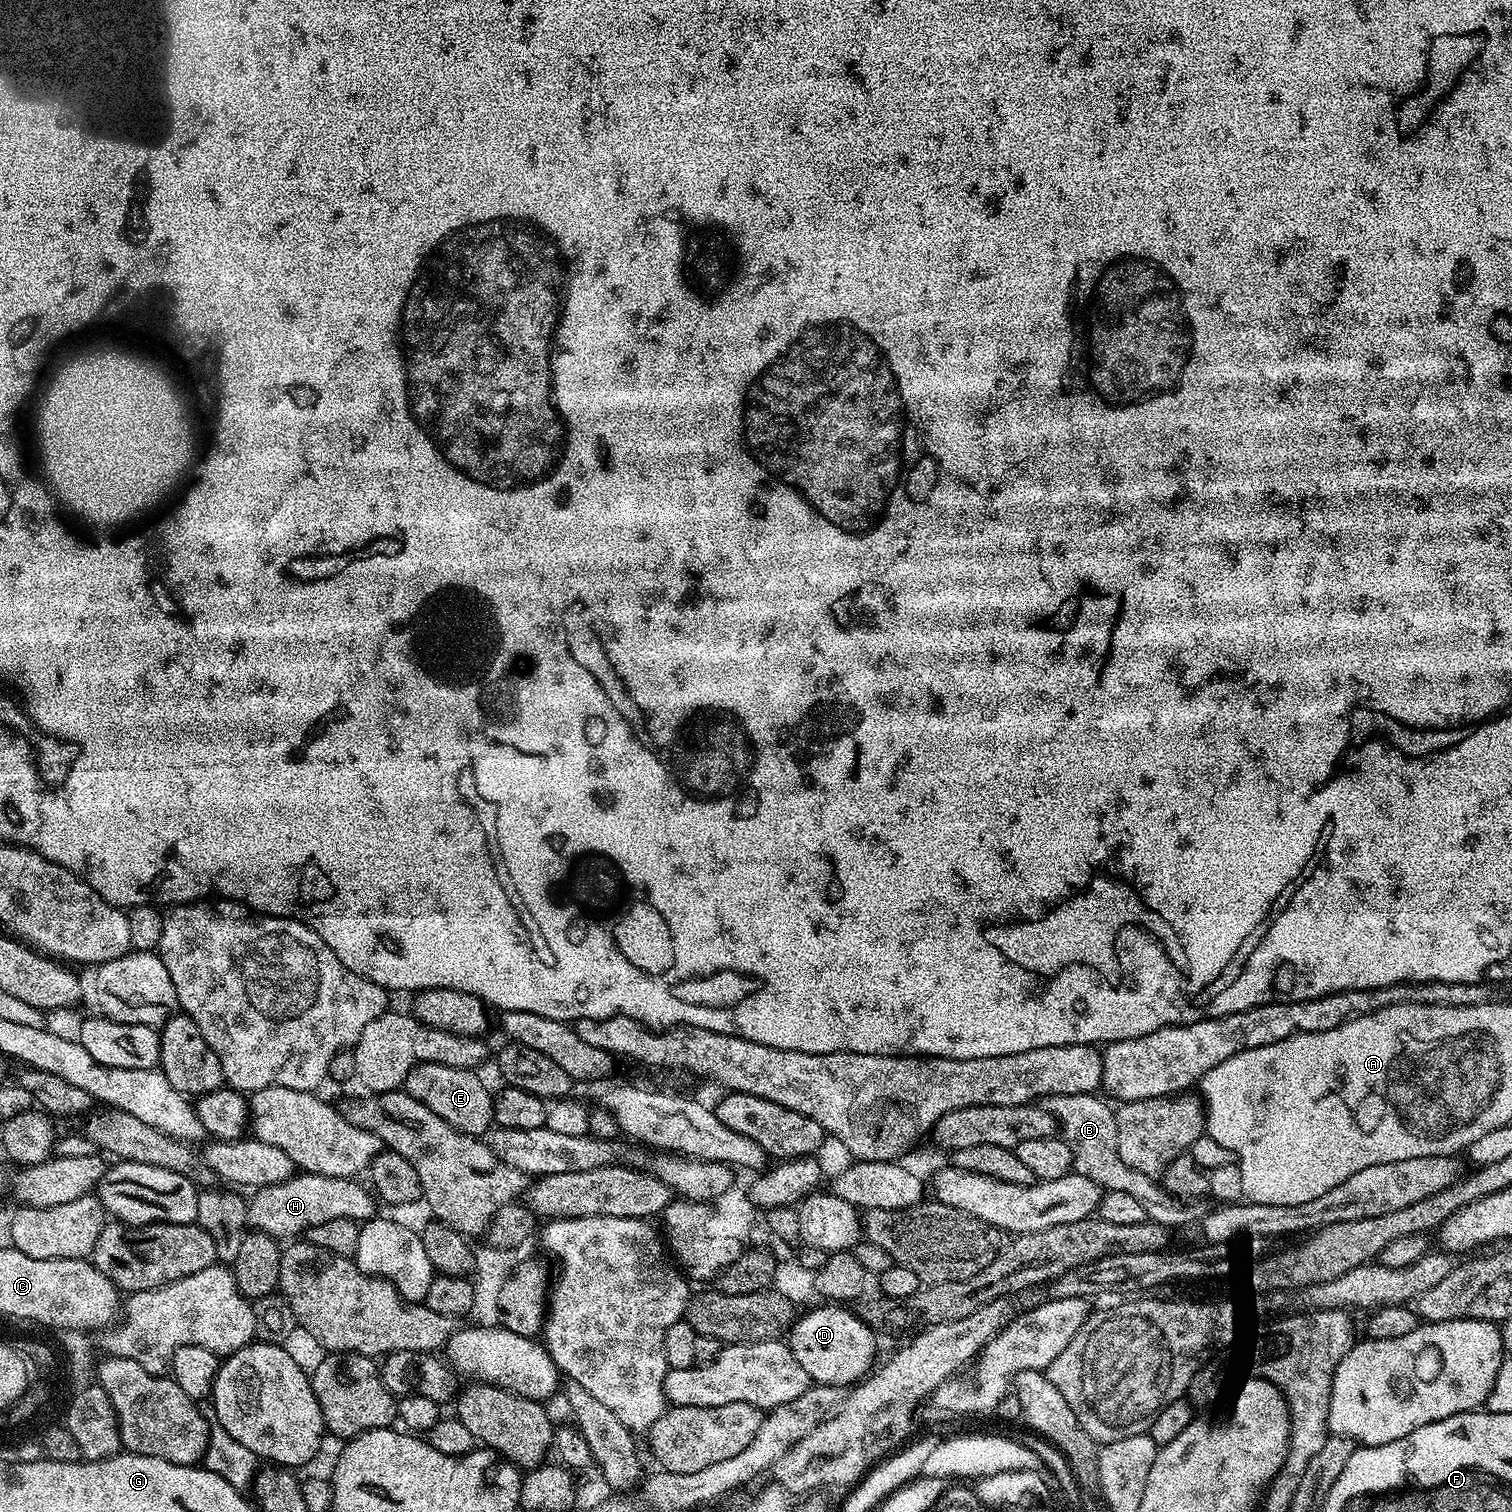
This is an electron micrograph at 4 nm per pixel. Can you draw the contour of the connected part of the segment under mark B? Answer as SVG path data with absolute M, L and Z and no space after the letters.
M1090 1092L1049 1096L1043 1101L1042 1107L1055 1118L1059 1135L1066 1142L1066 1146L1070 1146L1072 1172L1082 1178L1090 1178L1090 1182L1094 1182L1104 1192L1122 1190L1126 1194L1131 1194L1140 1203L1142 1210L1146 1210L1151 1223L1179 1230L1183 1224L1195 1225L1203 1220L1210 1211L1209 1205L1200 1204L1204 1202L1184 1204L1188 1202L1162 1186L1159 1179L1142 1174L1126 1166L1126 1162L1122 1162L1122 1154L1118 1154L1116 1141L1116 1114L1113 1105L1110 1106L1107 1102L1109 1103L1103 1095Z

